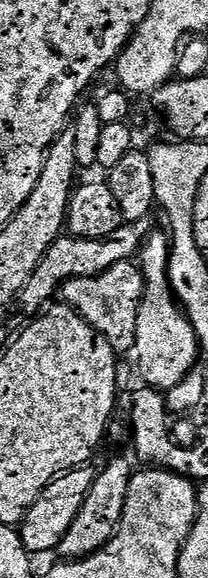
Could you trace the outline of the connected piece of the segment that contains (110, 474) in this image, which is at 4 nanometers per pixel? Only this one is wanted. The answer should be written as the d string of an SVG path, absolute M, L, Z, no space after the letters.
M112 458L104 467L96 470L94 484L90 484L90 492L86 500L82 500L82 508L78 516L74 516L74 524L70 524L70 532L58 547L59 557L64 560L83 560L91 554L97 554L107 546L108 541L120 526L126 508L126 496L130 492L130 480L134 473L133 459Z

